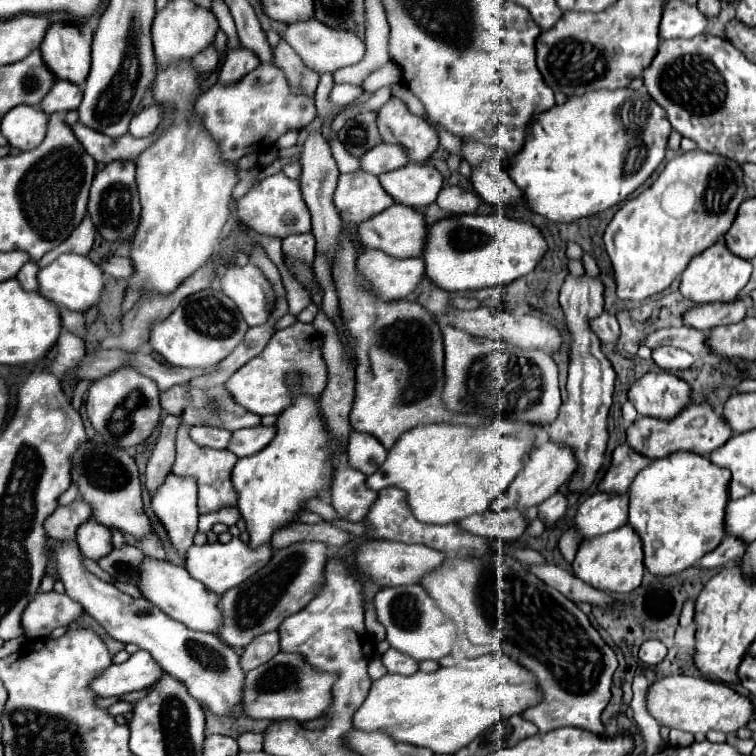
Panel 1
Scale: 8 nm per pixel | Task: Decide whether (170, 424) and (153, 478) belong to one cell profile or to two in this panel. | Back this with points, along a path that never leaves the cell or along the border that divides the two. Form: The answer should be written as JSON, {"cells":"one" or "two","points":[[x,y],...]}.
{"cells":"one","points":[[166,452]]}

